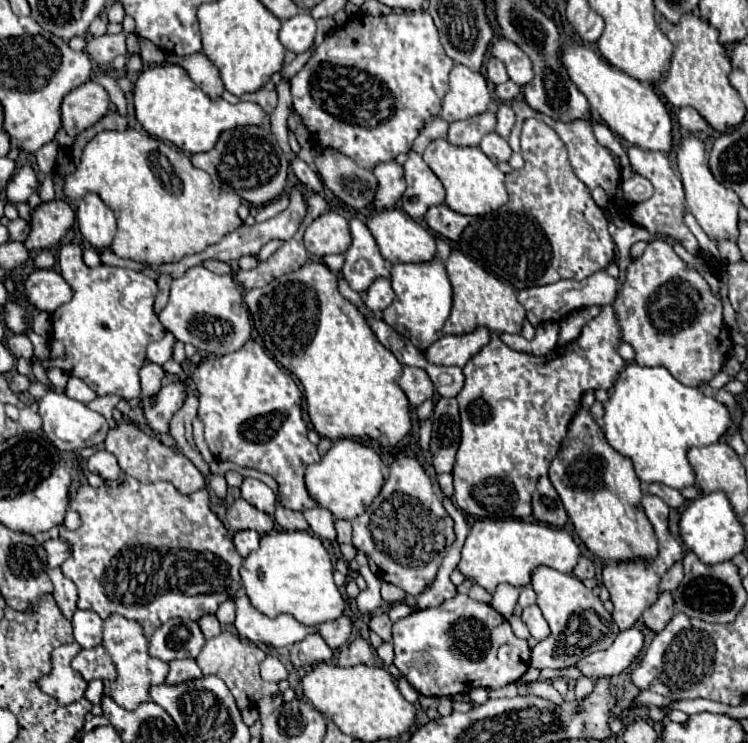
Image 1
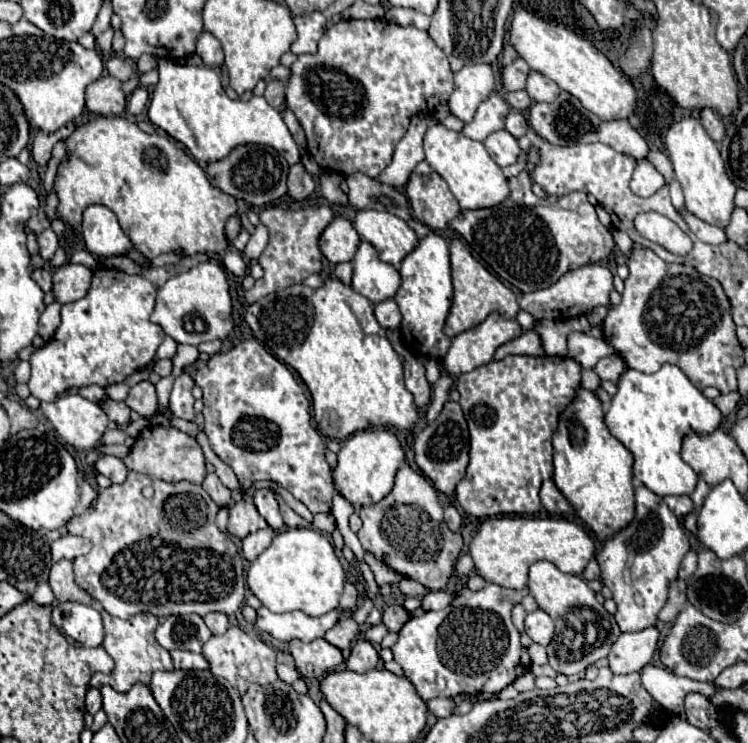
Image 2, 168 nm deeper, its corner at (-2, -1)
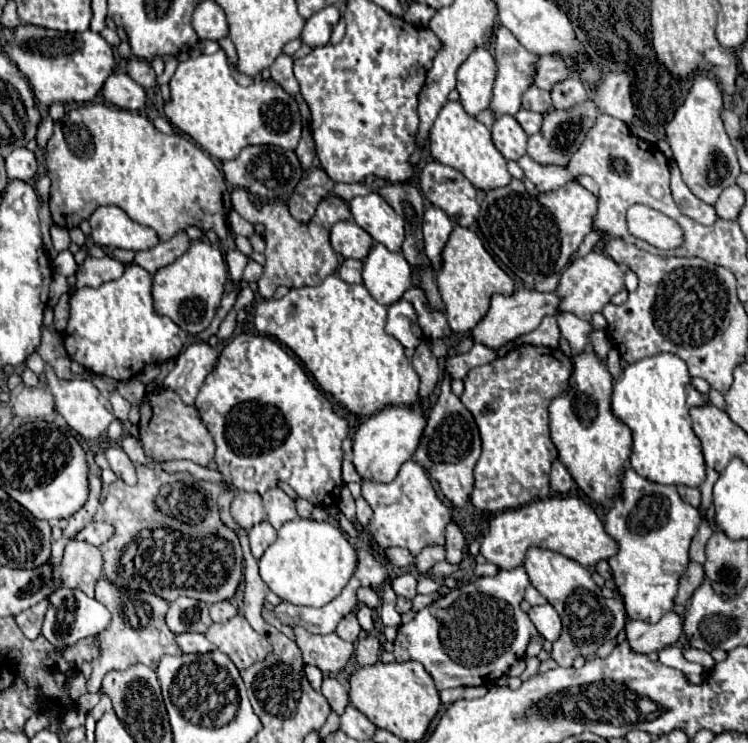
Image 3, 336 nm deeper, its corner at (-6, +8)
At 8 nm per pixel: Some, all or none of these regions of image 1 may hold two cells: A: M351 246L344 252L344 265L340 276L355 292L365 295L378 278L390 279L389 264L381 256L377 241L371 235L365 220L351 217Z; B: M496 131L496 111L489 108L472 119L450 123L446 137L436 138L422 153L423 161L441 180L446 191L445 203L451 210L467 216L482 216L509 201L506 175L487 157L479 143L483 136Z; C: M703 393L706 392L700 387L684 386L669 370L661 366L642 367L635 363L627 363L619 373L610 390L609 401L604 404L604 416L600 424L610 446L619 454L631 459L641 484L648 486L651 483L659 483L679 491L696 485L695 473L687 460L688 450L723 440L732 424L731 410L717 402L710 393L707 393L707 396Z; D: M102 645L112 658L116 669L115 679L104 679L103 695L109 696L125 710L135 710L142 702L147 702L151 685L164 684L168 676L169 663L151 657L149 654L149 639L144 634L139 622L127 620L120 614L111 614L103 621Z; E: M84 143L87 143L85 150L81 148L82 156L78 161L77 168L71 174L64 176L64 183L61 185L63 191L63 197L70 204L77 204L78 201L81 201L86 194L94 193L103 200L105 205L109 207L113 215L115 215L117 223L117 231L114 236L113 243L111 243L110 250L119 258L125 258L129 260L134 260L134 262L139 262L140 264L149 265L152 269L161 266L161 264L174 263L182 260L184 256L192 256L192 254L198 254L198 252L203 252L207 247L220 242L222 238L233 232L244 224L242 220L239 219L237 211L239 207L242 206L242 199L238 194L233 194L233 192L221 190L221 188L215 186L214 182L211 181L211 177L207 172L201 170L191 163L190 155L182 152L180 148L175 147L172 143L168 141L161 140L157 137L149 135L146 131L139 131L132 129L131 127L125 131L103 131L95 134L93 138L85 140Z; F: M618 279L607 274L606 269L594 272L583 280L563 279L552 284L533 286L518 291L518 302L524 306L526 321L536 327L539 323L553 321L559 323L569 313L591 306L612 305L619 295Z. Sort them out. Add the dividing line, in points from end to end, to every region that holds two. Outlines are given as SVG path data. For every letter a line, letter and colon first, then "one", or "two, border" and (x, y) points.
A: one
B: two, border (446, 137), (455, 145), (477, 147)
C: one
D: one
E: one
F: one

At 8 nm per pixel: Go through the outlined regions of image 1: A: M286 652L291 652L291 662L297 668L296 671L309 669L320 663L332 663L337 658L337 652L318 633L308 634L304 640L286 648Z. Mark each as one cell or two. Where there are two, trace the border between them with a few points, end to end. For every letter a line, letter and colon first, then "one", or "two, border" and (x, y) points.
A: one

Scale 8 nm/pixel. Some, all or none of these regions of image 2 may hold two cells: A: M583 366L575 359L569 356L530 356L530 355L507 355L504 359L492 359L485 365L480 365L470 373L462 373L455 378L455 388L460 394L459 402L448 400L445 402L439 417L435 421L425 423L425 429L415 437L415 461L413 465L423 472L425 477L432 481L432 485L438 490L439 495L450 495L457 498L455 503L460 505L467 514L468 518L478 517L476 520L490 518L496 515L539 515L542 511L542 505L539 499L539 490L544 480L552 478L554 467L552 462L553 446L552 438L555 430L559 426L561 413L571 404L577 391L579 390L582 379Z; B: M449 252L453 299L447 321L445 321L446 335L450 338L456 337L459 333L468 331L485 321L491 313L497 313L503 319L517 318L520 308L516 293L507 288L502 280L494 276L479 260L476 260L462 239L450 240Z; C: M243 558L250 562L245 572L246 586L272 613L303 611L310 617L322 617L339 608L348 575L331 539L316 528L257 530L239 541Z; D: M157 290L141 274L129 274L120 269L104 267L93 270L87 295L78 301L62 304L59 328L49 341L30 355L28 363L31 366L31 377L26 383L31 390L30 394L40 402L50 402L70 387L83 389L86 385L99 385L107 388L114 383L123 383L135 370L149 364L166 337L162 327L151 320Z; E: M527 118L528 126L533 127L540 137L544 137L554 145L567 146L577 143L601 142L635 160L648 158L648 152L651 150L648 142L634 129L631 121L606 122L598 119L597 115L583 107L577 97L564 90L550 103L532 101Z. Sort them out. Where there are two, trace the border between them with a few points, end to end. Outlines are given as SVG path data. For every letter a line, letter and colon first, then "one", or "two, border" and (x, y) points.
A: two, border (458, 402), (467, 425), (468, 462), (463, 476), (455, 485), (454, 496)
B: one
C: two, border (277, 531), (269, 544), (250, 562)
D: one
E: one

